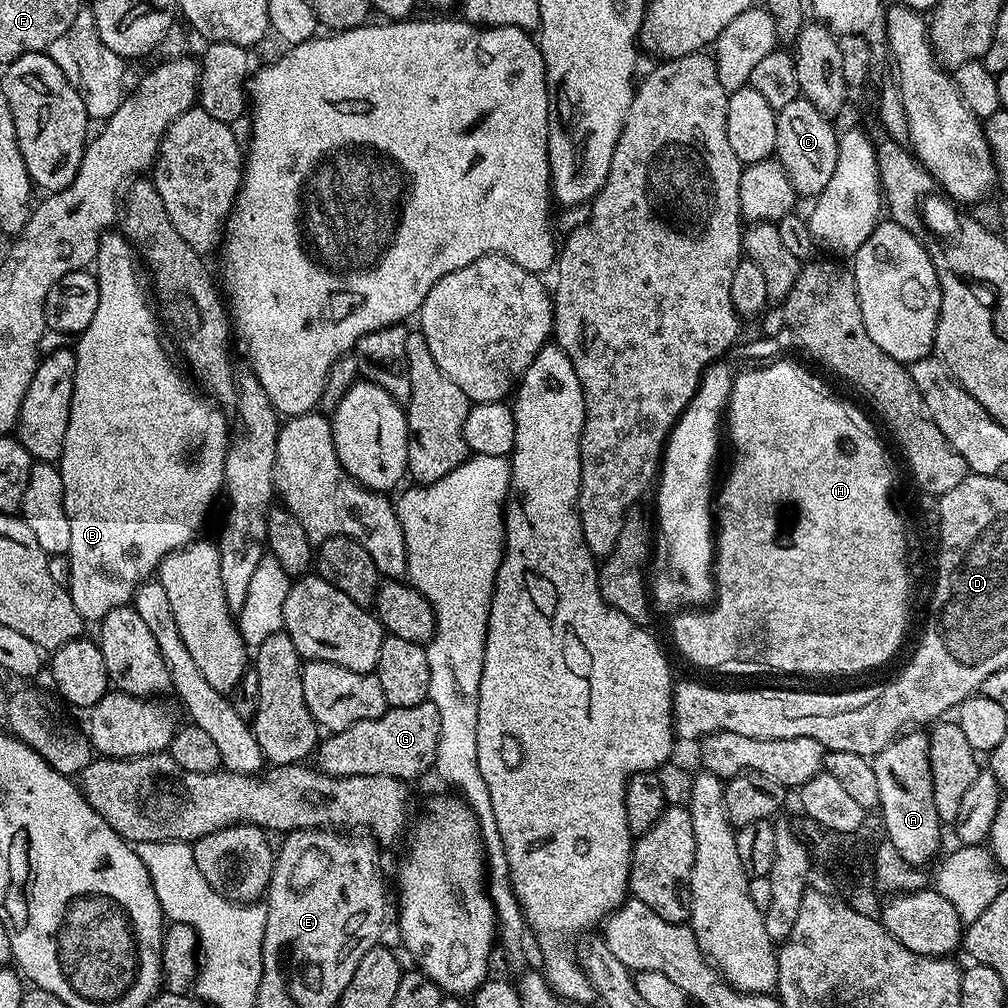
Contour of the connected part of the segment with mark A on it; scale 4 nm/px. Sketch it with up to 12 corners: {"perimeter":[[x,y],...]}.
{"perimeter":[[905,730],[871,757],[883,835],[937,859],[934,744]]}

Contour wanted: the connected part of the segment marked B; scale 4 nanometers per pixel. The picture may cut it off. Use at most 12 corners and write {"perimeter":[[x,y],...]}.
{"perimeter":[[98,242],[58,467],[67,589],[125,607],[201,535],[228,420]]}

